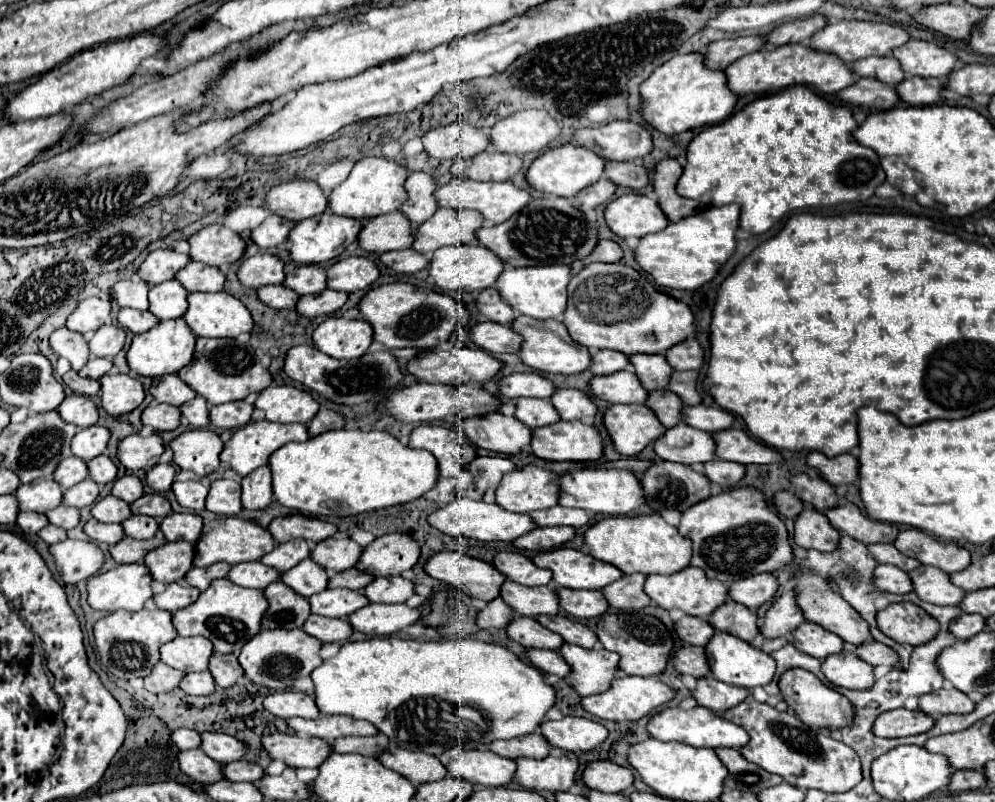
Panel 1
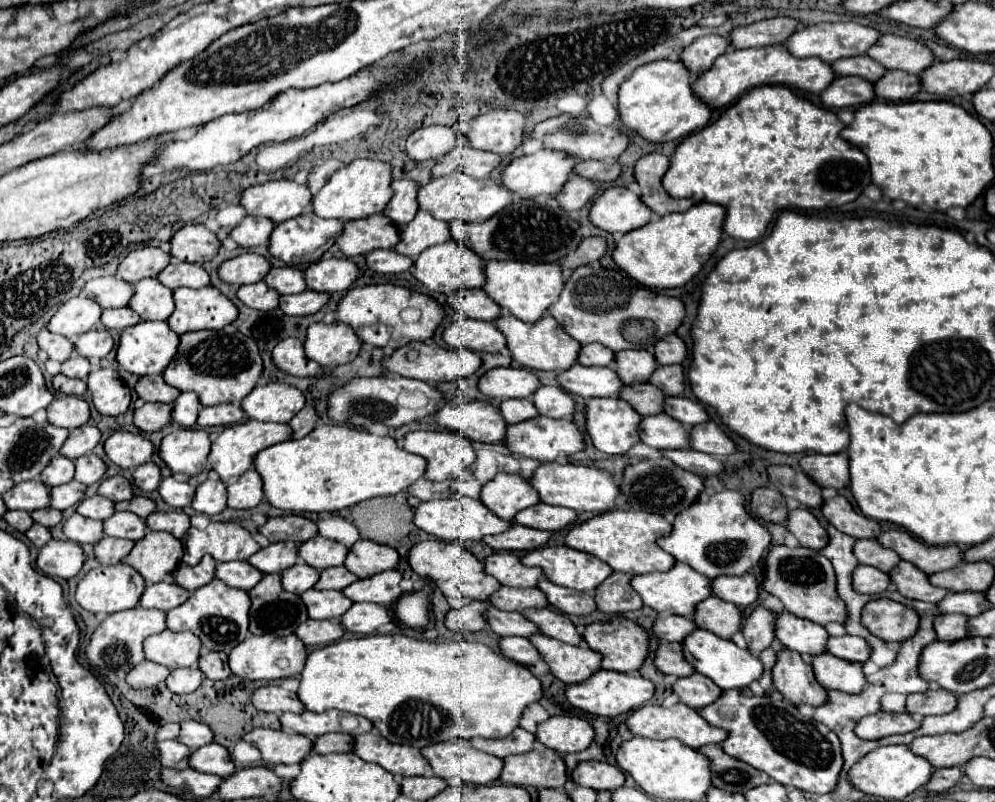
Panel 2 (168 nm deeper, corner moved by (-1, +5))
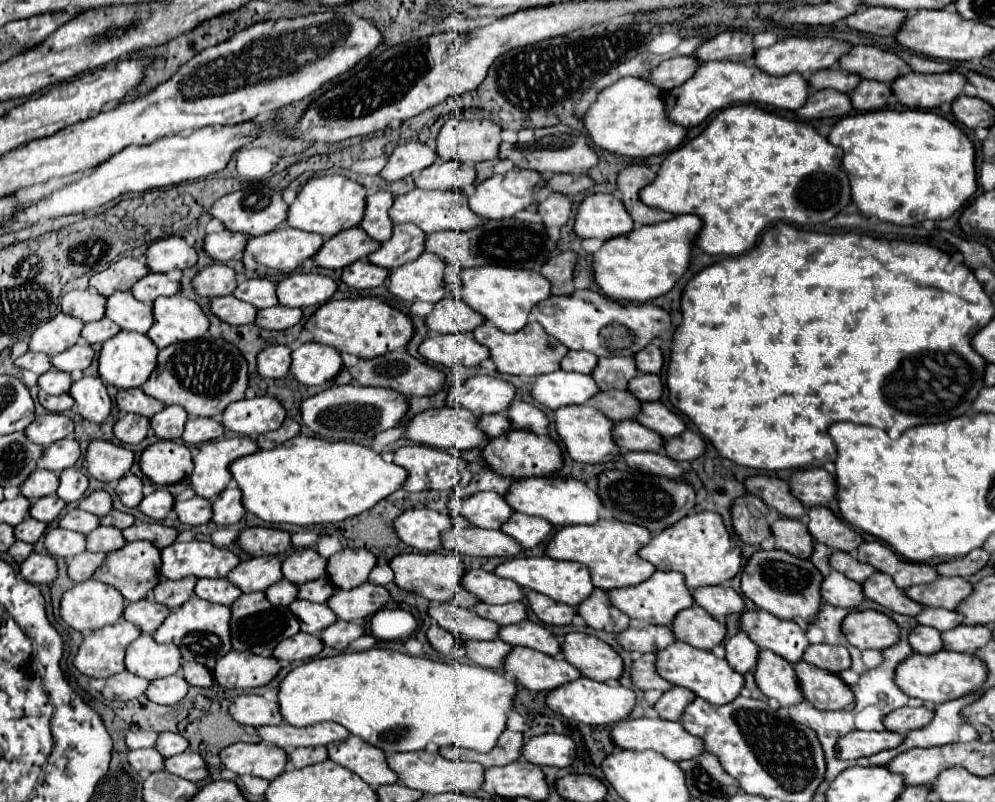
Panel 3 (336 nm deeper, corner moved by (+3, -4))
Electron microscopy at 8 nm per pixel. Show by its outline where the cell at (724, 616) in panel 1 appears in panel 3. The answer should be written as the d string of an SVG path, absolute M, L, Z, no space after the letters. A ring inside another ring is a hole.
M691 606L683 612L679 612L675 616L671 628L673 628L677 640L687 642L695 648L703 648L703 650L711 650L717 644L721 644L727 634L725 622L715 620L701 606Z

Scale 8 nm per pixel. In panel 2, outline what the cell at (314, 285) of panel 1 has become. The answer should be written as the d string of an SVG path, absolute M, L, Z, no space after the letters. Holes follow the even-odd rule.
M273 267L263 281L271 289L275 289L279 295L301 293L303 289L307 289L303 285L303 271L295 269L295 267Z

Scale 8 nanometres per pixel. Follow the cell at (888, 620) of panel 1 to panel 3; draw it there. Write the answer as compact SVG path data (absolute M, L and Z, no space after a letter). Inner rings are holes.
M877 610L849 614L843 620L843 634L859 650L885 650L899 642L899 626L895 626L895 620Z

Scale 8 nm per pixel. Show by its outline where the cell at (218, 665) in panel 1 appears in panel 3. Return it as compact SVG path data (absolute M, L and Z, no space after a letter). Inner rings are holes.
M183 662L183 676L191 686L209 688L213 684L213 674L199 662Z

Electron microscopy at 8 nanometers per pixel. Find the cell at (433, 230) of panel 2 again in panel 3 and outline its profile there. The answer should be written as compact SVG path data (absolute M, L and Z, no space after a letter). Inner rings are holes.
M397 224L393 236L387 242L383 242L377 252L369 256L369 262L389 270L397 270L399 266L423 254L423 238L427 236L423 234L423 230L419 230L419 226Z

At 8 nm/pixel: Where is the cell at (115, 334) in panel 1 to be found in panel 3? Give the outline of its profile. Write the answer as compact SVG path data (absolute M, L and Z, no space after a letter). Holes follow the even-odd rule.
M75 344L75 346L63 350L61 354L53 356L51 362L59 370L73 372L73 370L85 370L87 366L91 366L93 358L95 358L95 352L93 352L91 346L87 346L87 344Z

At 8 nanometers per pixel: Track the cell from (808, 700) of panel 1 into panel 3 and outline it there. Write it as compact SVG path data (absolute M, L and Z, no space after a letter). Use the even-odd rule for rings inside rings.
M767 650L759 652L755 682L767 698L775 698L781 706L795 706L805 700L797 686L795 668L785 658Z

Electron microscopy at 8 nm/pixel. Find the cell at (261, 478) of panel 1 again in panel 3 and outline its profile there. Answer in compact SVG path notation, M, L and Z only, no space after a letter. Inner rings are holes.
M229 486L227 490L223 490L215 502L213 502L213 522L227 526L227 524L235 524L245 516L243 510L243 494L237 486Z

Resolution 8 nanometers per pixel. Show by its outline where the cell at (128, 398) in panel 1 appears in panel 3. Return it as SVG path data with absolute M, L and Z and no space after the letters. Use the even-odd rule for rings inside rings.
M83 376L81 380L77 380L71 386L69 394L77 402L77 412L89 422L103 424L107 420L107 416L111 414L113 402L107 394L107 388L101 384L99 378Z

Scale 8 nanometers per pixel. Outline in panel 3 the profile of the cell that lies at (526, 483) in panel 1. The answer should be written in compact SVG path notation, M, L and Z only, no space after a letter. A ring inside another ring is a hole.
M479 492L469 498L453 498L449 502L451 516L467 518L475 527L482 529L500 529L503 522L513 514L501 494Z

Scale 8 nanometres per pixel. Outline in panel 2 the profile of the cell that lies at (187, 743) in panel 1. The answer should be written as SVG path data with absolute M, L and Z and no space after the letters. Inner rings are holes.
M167 723L167 725L161 725L155 739L157 741L165 741L165 739L175 739L179 735L179 725L177 723Z

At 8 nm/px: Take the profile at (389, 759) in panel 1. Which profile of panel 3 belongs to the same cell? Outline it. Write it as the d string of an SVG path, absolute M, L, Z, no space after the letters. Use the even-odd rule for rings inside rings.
M349 736L343 742L333 742L329 748L329 760L353 770L359 774L369 786L389 784L385 780L399 780L399 774L387 766L387 758L383 750L363 742L361 738Z

